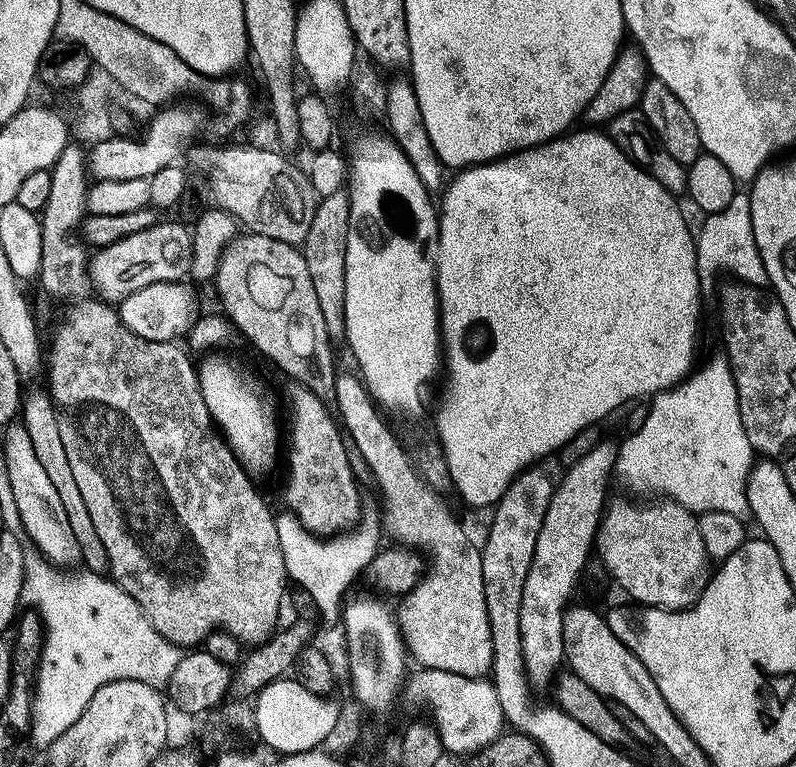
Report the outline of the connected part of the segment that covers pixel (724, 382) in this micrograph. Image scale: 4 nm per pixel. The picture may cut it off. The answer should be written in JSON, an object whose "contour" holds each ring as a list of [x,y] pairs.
{"contour":[[[723,355],[716,356],[713,360],[708,360],[704,368],[697,367],[687,378],[680,381],[675,388],[667,388],[665,392],[658,392],[651,397],[648,413],[644,416],[644,421],[640,424],[640,429],[633,436],[628,436],[619,445],[616,453],[615,475],[624,479],[624,484],[632,492],[653,492],[653,497],[667,498],[686,506],[693,514],[703,514],[705,512],[721,512],[722,514],[734,514],[734,518],[748,522],[753,519],[750,502],[747,500],[747,482],[754,465],[754,453],[750,438],[746,438],[746,430],[742,426],[742,414],[738,406],[738,390],[736,380],[732,377],[732,366]]]}

